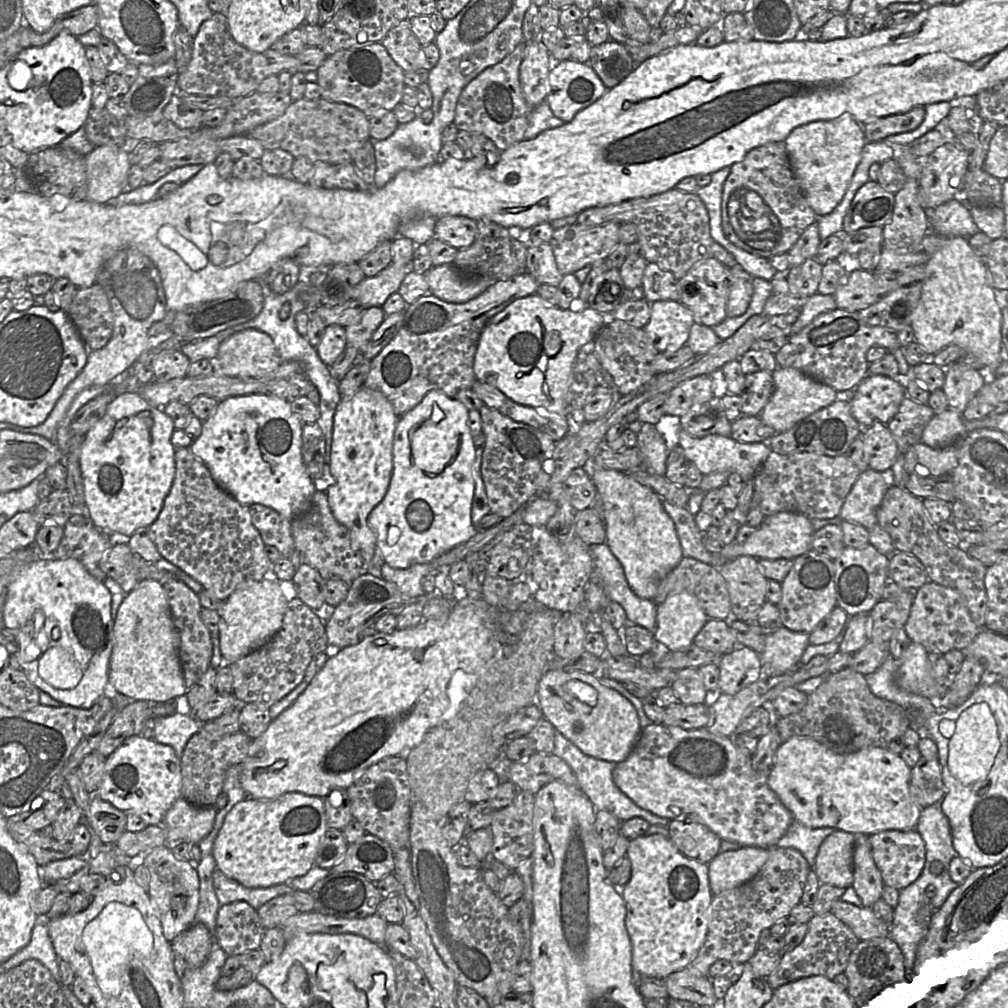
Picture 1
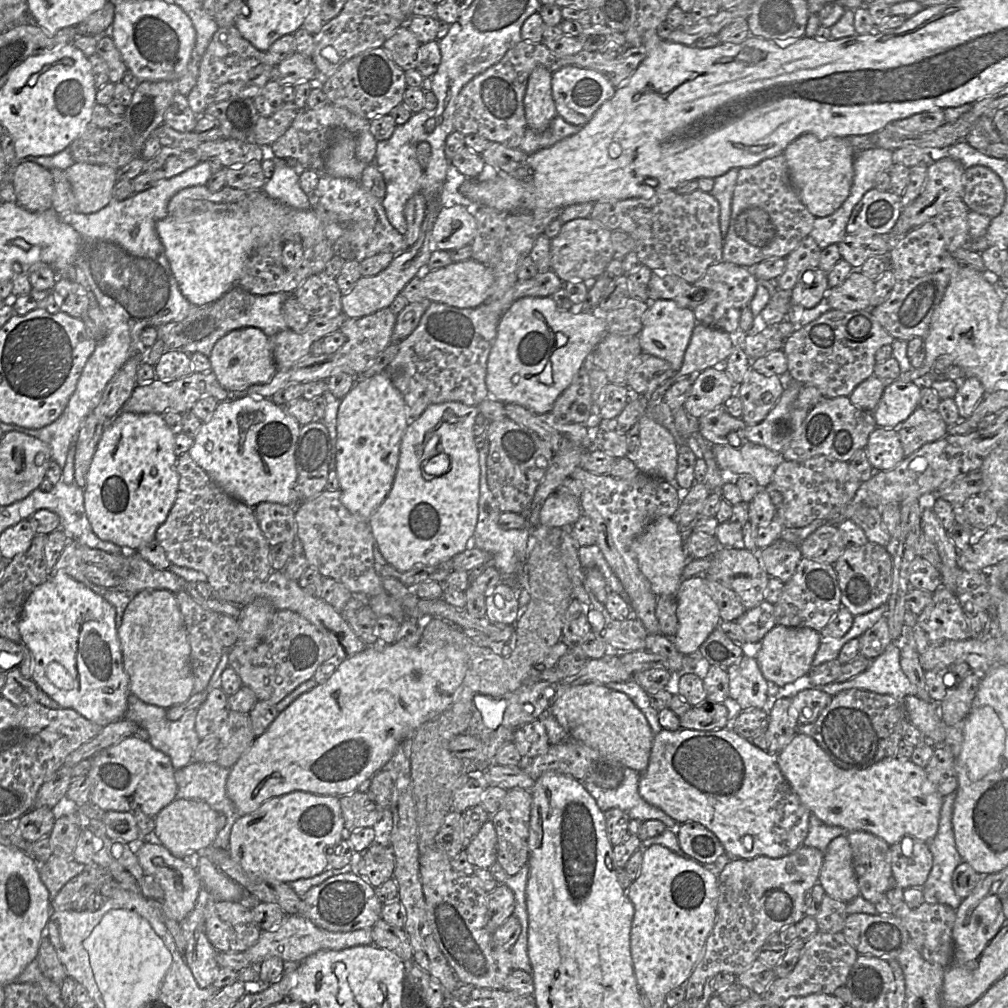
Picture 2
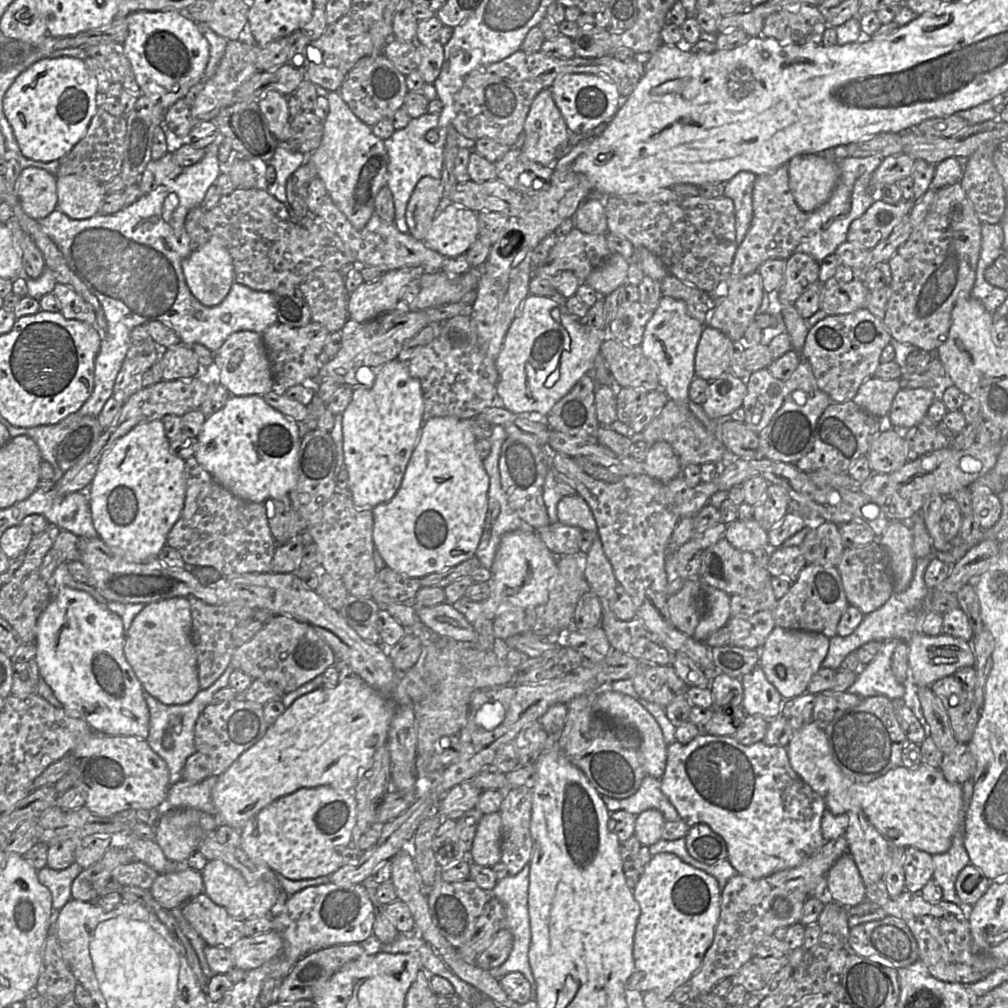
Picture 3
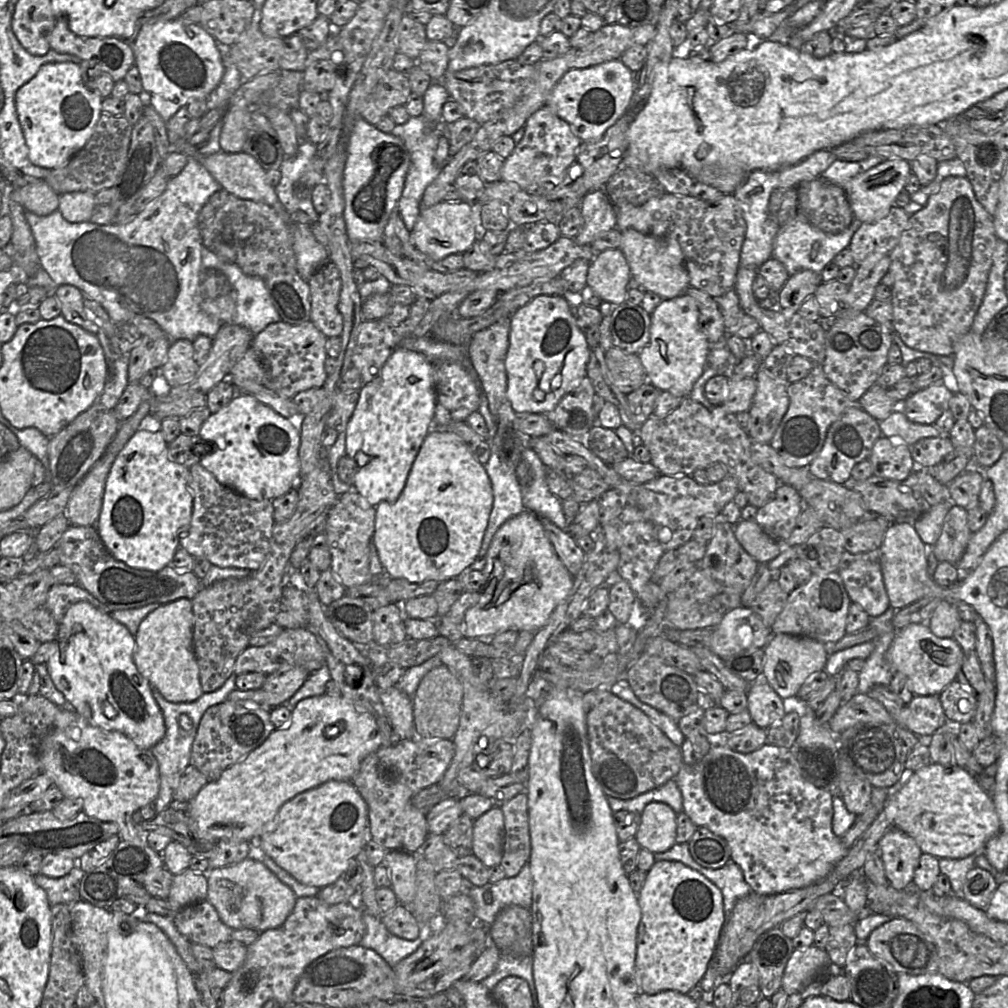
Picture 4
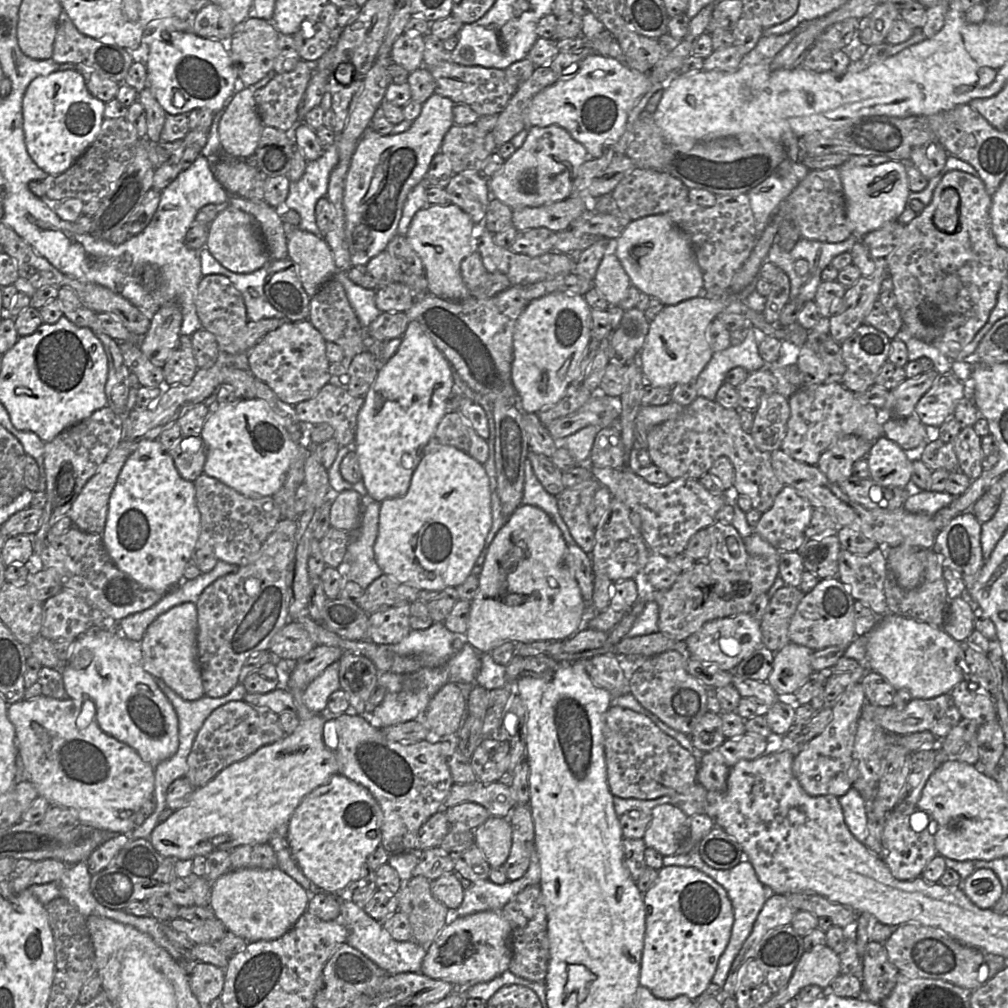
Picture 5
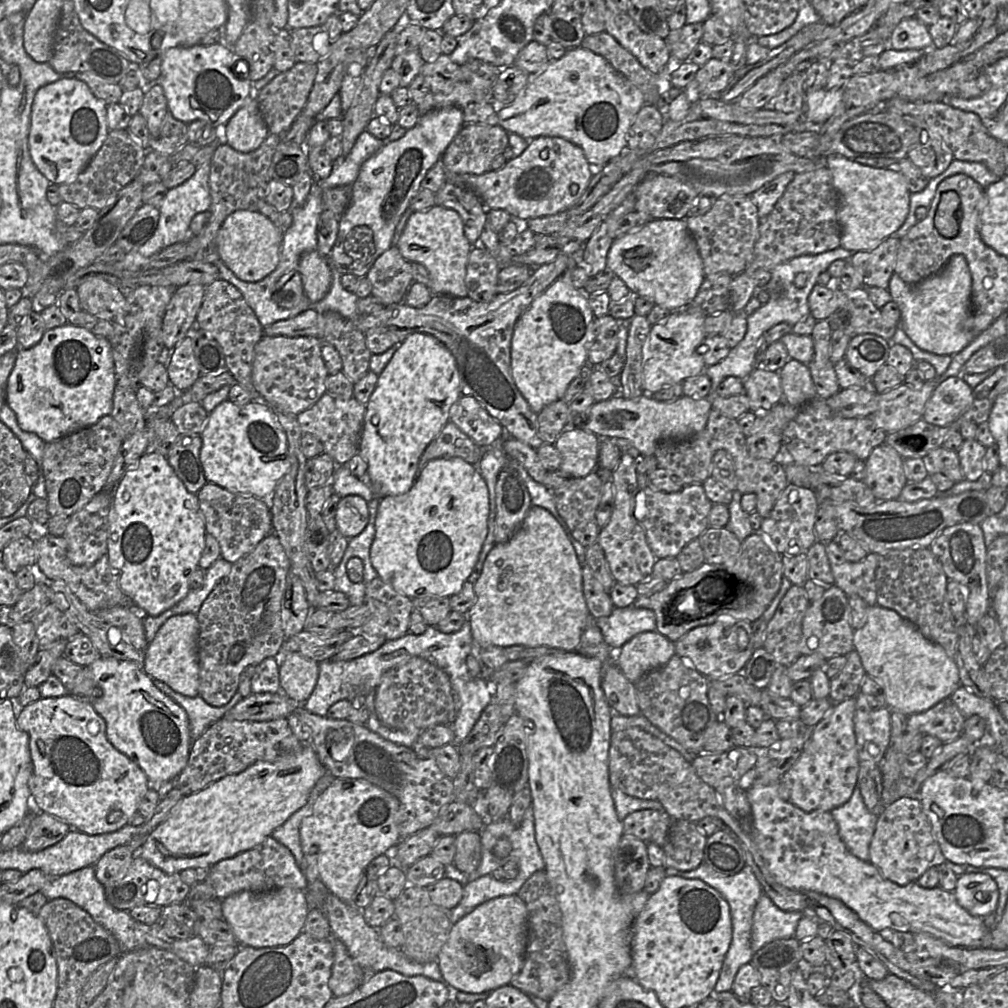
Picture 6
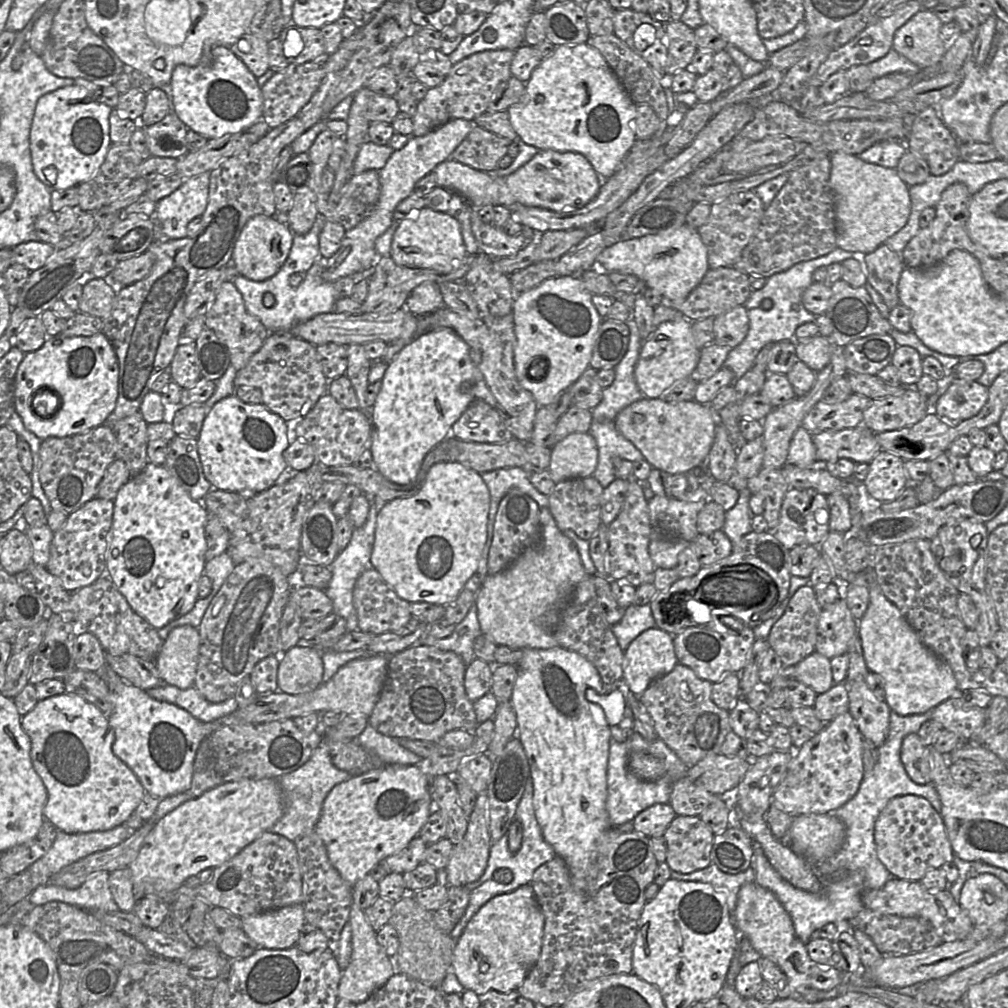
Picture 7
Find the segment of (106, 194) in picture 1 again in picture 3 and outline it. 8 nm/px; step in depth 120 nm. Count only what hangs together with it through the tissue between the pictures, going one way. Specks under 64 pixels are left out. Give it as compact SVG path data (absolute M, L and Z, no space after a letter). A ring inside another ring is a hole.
M81 175L57 177L58 207L71 219L92 218L105 199L105 184Z

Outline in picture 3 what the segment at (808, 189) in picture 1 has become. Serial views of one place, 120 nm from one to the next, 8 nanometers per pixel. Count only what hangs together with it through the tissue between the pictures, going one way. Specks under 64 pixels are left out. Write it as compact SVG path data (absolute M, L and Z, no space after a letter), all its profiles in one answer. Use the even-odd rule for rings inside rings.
M801 154L787 164L789 187L807 214L826 203L839 180L837 161L822 154Z

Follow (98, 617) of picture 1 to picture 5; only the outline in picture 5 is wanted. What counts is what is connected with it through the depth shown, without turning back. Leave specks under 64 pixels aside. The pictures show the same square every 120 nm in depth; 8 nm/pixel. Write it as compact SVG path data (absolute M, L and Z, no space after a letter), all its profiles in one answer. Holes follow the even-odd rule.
M92 627L79 636L72 645L72 655L61 672L64 688L76 708L82 708L85 700L91 700L96 708L99 728L107 735L133 748L147 763L155 767L171 758L178 750L178 718L170 701L142 665L140 642L131 640L121 632L103 627Z

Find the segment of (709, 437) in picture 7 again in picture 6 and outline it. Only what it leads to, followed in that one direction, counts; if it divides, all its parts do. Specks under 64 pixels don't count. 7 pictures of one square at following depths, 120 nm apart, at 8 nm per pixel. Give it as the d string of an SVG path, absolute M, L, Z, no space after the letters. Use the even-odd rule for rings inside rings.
M644 393L632 399L615 394L611 398L595 402L583 419L587 431L599 438L622 438L628 440L641 455L653 456L662 440L688 440L702 431L712 409L711 399L694 399L681 396L675 401L661 402Z

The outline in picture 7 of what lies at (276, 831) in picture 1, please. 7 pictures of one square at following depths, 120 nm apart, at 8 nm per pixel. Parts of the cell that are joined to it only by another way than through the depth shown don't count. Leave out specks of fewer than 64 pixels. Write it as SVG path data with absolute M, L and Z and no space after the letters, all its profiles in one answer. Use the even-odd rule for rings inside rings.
M386 764L367 773L353 776L335 785L326 796L314 831L322 839L331 864L350 886L363 879L370 870L389 856L402 850L419 831L431 814L428 777L416 766ZM352 902L349 916L352 932L352 955L349 965L342 971L338 985L338 998L353 1003L367 1000L397 971L393 958L386 955L376 940L376 931L366 921L364 911Z

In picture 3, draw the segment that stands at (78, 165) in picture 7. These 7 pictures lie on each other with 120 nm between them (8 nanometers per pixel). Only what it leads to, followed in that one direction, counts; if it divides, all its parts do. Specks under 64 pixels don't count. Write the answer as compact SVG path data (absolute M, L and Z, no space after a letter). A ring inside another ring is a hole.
M75 57L42 58L23 71L3 98L3 112L22 154L31 160L61 160L86 135L100 107L97 80L84 60Z

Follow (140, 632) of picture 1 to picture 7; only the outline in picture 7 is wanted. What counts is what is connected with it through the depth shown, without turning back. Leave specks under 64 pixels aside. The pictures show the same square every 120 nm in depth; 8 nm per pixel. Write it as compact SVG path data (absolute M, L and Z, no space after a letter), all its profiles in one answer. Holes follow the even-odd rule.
M191 625L174 628L155 658L162 680L179 689L194 686L199 660L200 633Z

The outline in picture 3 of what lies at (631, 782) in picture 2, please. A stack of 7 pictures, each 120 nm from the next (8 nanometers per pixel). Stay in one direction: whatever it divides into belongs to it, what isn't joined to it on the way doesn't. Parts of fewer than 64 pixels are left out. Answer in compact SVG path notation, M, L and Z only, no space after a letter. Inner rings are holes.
M646 776L636 793L628 798L614 799L602 796L610 812L617 810L627 811L635 816L648 809L660 811L666 821L677 821L680 816L676 808L661 791L661 782L658 778Z

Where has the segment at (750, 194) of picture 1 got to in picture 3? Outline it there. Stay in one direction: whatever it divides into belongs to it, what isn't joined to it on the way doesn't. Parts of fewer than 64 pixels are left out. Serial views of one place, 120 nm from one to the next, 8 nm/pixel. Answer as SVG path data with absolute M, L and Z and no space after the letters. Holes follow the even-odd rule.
M787 165L770 174L758 175L752 191L753 219L743 241L738 244L731 274L747 276L758 270L770 258L787 260L804 236L807 213L797 205L789 187Z

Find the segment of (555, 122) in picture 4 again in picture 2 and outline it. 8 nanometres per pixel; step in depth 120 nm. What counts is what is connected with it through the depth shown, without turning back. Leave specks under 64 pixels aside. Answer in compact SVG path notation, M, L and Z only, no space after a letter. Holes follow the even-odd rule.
M537 67L530 74L523 99L527 127L537 133L548 129L558 115L551 90L552 73Z

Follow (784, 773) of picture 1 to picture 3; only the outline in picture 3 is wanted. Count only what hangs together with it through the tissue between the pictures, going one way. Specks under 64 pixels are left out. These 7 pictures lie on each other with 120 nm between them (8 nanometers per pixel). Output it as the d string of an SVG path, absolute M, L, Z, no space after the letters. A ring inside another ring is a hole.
M812 720L794 732L786 748L793 770L823 798L826 809L832 814L841 815L853 808L860 808L892 847L915 847L931 855L945 853L951 847L952 838L964 819L963 790L961 784L947 781L939 768L926 764L914 768L901 765L868 783L855 782L835 763L824 728Z

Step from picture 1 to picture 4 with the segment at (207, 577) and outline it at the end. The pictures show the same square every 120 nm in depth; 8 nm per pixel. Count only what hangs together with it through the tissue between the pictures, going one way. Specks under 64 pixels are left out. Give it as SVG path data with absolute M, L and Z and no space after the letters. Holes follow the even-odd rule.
M200 463L189 468L189 488L193 494L192 519L188 530L180 537L180 547L187 550L193 557L203 557L219 567L258 570L270 551L272 531L276 523L273 501L254 500L235 492L221 484Z

